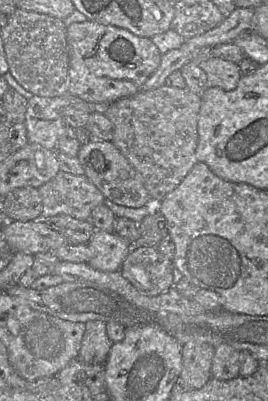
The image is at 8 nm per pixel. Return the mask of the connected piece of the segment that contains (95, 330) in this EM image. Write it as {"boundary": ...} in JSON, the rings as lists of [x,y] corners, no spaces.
{"boundary":[[[88,321],[77,358],[87,364],[103,364],[112,344],[107,335],[106,322]]]}

